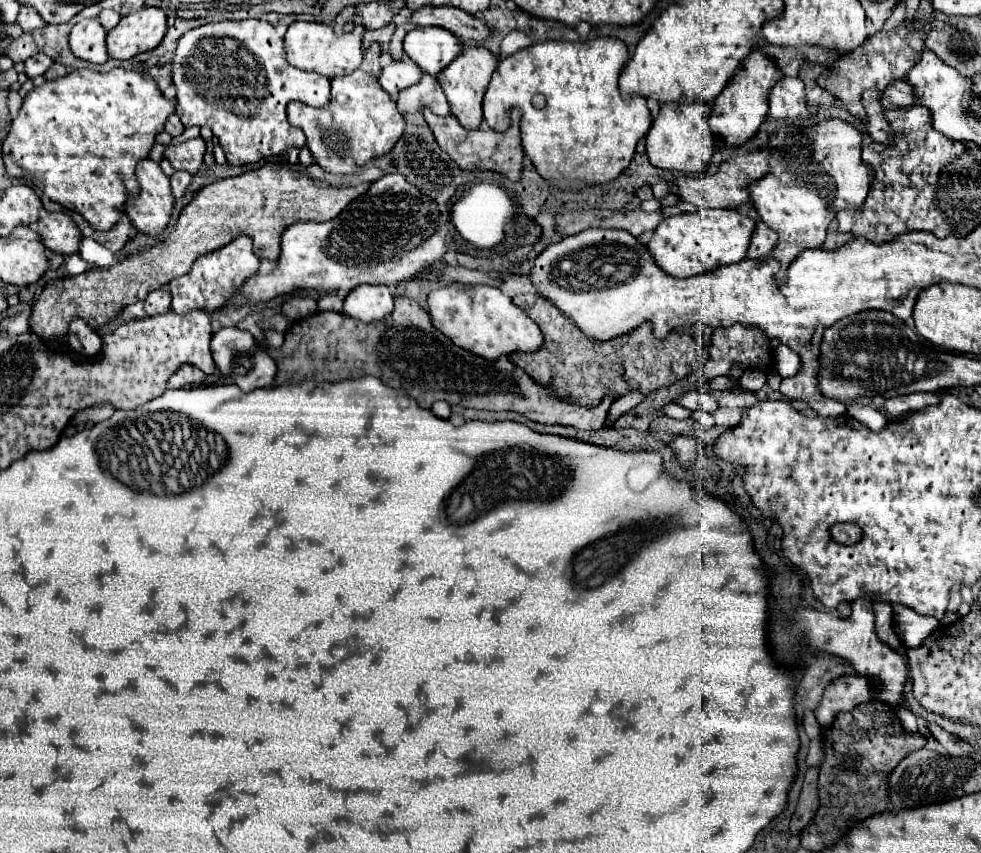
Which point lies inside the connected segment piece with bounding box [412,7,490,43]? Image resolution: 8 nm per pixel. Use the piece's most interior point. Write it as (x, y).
(463, 25)

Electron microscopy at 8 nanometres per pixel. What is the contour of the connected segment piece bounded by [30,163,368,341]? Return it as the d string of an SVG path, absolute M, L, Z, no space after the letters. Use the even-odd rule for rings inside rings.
M268 163L256 171L220 179L200 189L192 203L184 207L174 231L162 247L144 249L136 257L128 255L110 269L94 269L70 279L56 279L52 287L44 287L32 307L30 331L44 341L64 339L74 315L92 329L104 327L116 319L124 307L144 301L150 291L186 275L200 255L212 253L240 235L248 235L254 241L254 253L258 257L276 261L280 257L280 237L286 227L298 221L330 221L366 189L368 183L318 189L312 179L304 175L298 177L298 173L292 173L282 163Z

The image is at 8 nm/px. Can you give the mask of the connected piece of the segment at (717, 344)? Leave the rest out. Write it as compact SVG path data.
M742 325L716 329L712 335L710 361L704 365L704 373L712 379L718 375L726 375L732 365L770 371L770 341L766 341L762 333L754 333L754 329L742 329Z

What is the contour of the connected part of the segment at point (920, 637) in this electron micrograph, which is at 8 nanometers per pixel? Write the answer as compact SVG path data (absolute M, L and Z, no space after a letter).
M900 605L900 619L896 623L900 625L900 639L906 647L914 647L922 643L940 625L938 619L918 615L910 607L904 607L904 605Z

